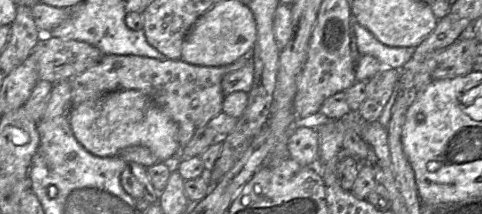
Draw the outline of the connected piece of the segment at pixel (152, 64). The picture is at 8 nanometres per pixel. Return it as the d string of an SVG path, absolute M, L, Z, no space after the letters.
M247 53L236 61L222 66L201 66L186 63L182 59L155 59L139 55L105 54L99 63L70 79L71 106L95 99L105 93L117 90L138 90L149 95L156 104L166 110L178 126L178 140L180 149L184 147L194 133L206 125L210 119L222 111L224 93L221 82L223 77L244 67L251 60L251 53Z

